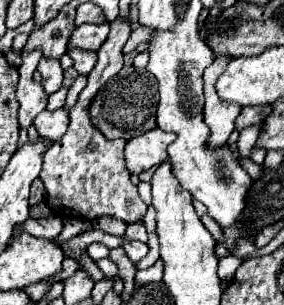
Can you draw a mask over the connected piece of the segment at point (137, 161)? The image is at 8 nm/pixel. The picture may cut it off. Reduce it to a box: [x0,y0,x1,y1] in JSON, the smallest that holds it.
[126,128,176,174]

